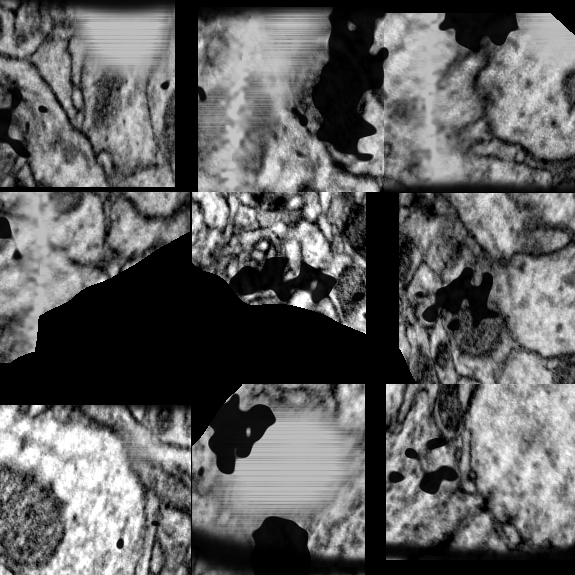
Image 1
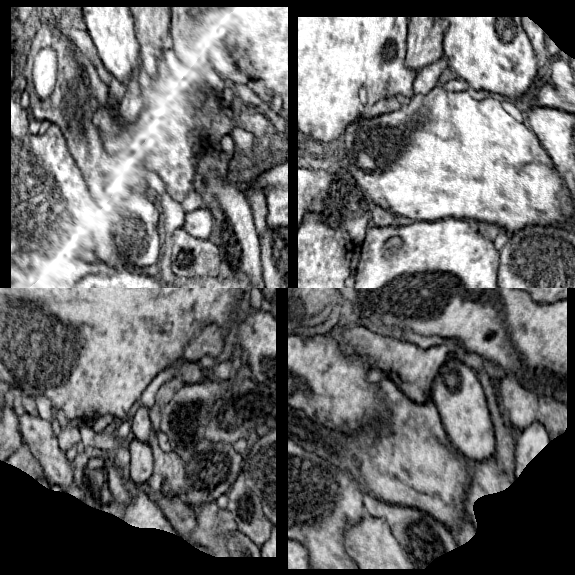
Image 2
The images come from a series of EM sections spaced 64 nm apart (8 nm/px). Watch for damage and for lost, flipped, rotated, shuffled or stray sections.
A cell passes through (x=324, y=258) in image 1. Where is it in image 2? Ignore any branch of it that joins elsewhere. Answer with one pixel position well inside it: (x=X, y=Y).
(x=141, y=466)

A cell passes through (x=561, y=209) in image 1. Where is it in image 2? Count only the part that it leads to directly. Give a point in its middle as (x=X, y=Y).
(x=413, y=369)

